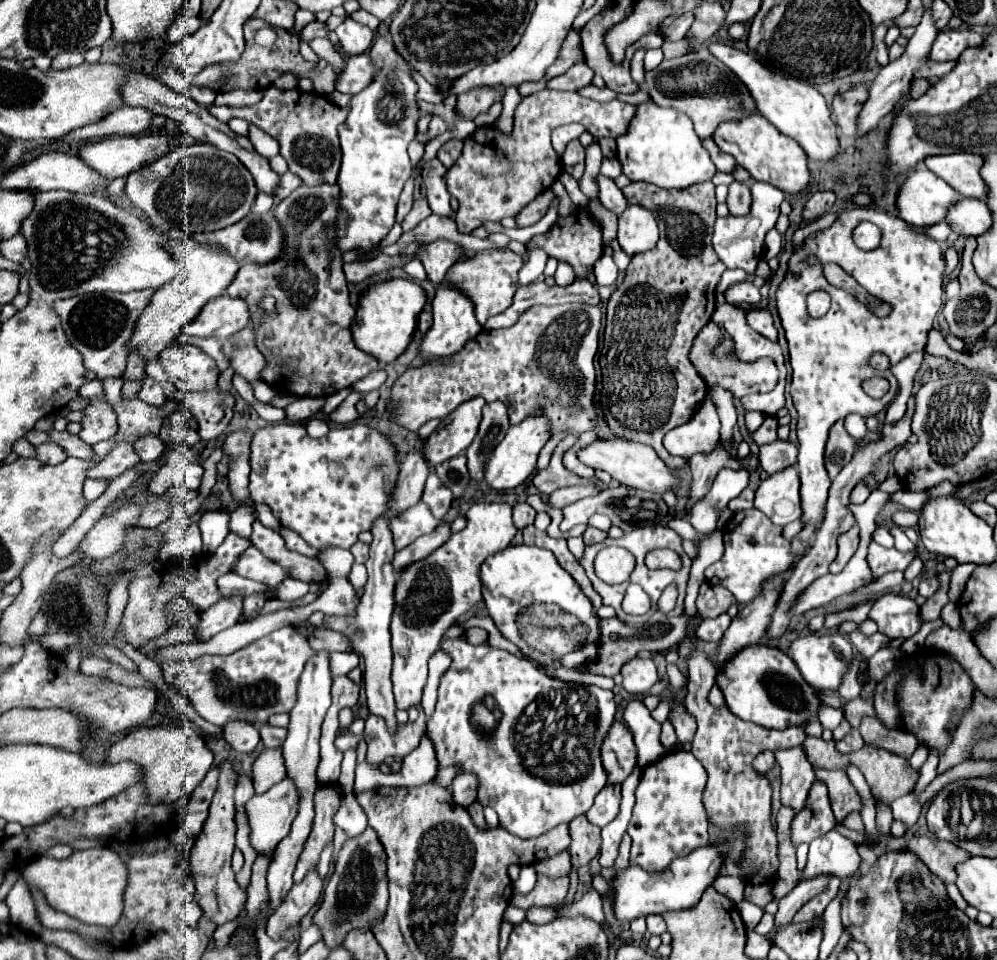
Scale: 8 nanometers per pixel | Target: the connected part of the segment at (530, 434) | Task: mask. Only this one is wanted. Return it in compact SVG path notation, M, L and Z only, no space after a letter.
M544 414L526 416L520 424L510 426L506 438L496 446L490 460L486 462L486 484L490 484L492 488L498 488L498 490L520 486L534 472L538 452L550 440L550 436L552 436L552 426Z

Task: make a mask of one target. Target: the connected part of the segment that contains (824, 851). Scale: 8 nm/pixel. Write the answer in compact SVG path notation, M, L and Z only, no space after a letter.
M832 830L810 844L808 862L800 880L814 880L820 874L846 880L856 876L858 872L860 856L856 852L856 844Z

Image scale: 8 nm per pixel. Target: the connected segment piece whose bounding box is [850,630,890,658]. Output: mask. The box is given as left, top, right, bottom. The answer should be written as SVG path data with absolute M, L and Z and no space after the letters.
M856 630L856 632L850 634L850 642L858 648L860 654L866 654L868 658L874 656L874 652L878 652L886 640L890 642L890 638L886 638L886 636L880 634L880 632L874 634L874 636L864 636L860 630Z

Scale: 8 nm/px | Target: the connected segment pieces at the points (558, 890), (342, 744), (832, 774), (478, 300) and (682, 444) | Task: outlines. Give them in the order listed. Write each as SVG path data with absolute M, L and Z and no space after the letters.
M538 876L538 882L532 888L532 892L528 892L524 896L514 894L510 904L516 908L522 908L522 910L528 910L532 906L558 908L564 902L566 892L568 892L568 876L564 876L564 878Z
M346 732L346 734L344 734L344 736L340 736L340 738L338 738L334 744L336 744L336 748L338 748L338 750L346 752L348 748L356 748L360 740L362 740L362 734L352 736L352 732Z
M816 770L816 776L826 782L830 792L830 804L834 810L834 816L838 822L842 822L848 814L860 812L864 808L862 796L856 792L856 788L850 784L844 770Z
M496 248L496 250L482 250L474 258L462 260L454 264L444 278L444 284L452 284L452 288L460 288L468 296L468 300L474 302L476 320L484 326L490 316L496 316L512 304L512 296L518 288L518 272L522 270L524 260L522 256L510 252L508 248Z
M706 396L706 400L698 408L696 416L692 416L692 420L688 420L678 428L672 428L664 436L664 448L672 456L690 460L694 452L712 452L712 448L720 440L718 432L720 432L720 420L714 404L710 402L710 396Z

